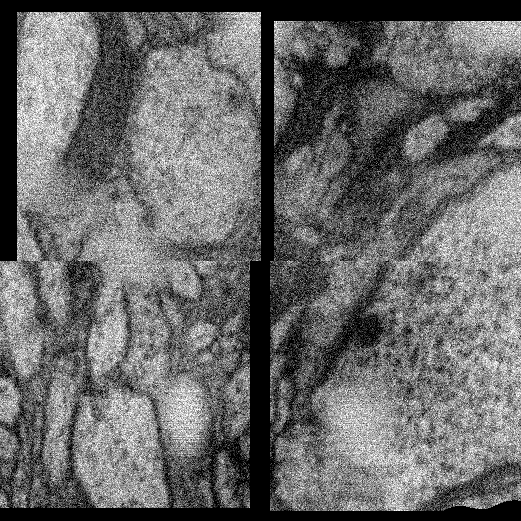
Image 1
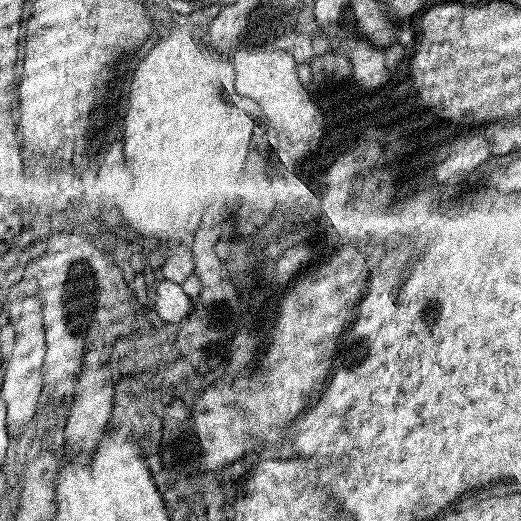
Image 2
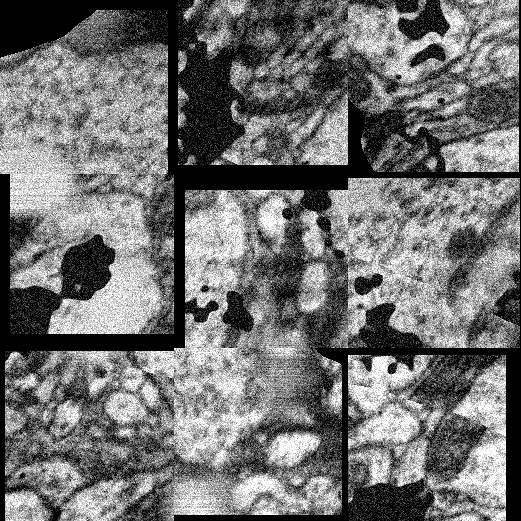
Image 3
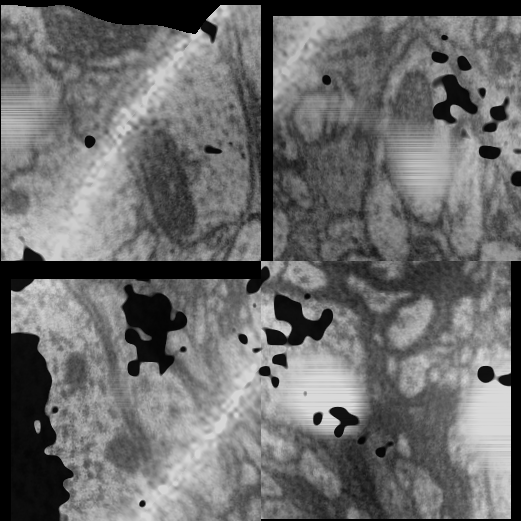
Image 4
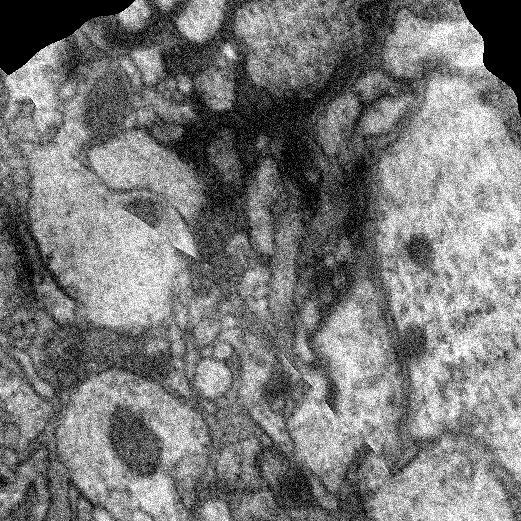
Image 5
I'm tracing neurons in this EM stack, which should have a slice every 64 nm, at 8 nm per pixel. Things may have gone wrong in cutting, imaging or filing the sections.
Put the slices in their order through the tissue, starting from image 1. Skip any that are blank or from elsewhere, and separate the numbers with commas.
1, 3, 4, 2, 5

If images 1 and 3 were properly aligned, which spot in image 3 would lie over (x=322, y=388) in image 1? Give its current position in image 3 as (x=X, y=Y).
(x=464, y=342)

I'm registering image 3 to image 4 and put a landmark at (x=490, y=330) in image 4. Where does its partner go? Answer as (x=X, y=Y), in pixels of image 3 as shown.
(x=328, y=510)

